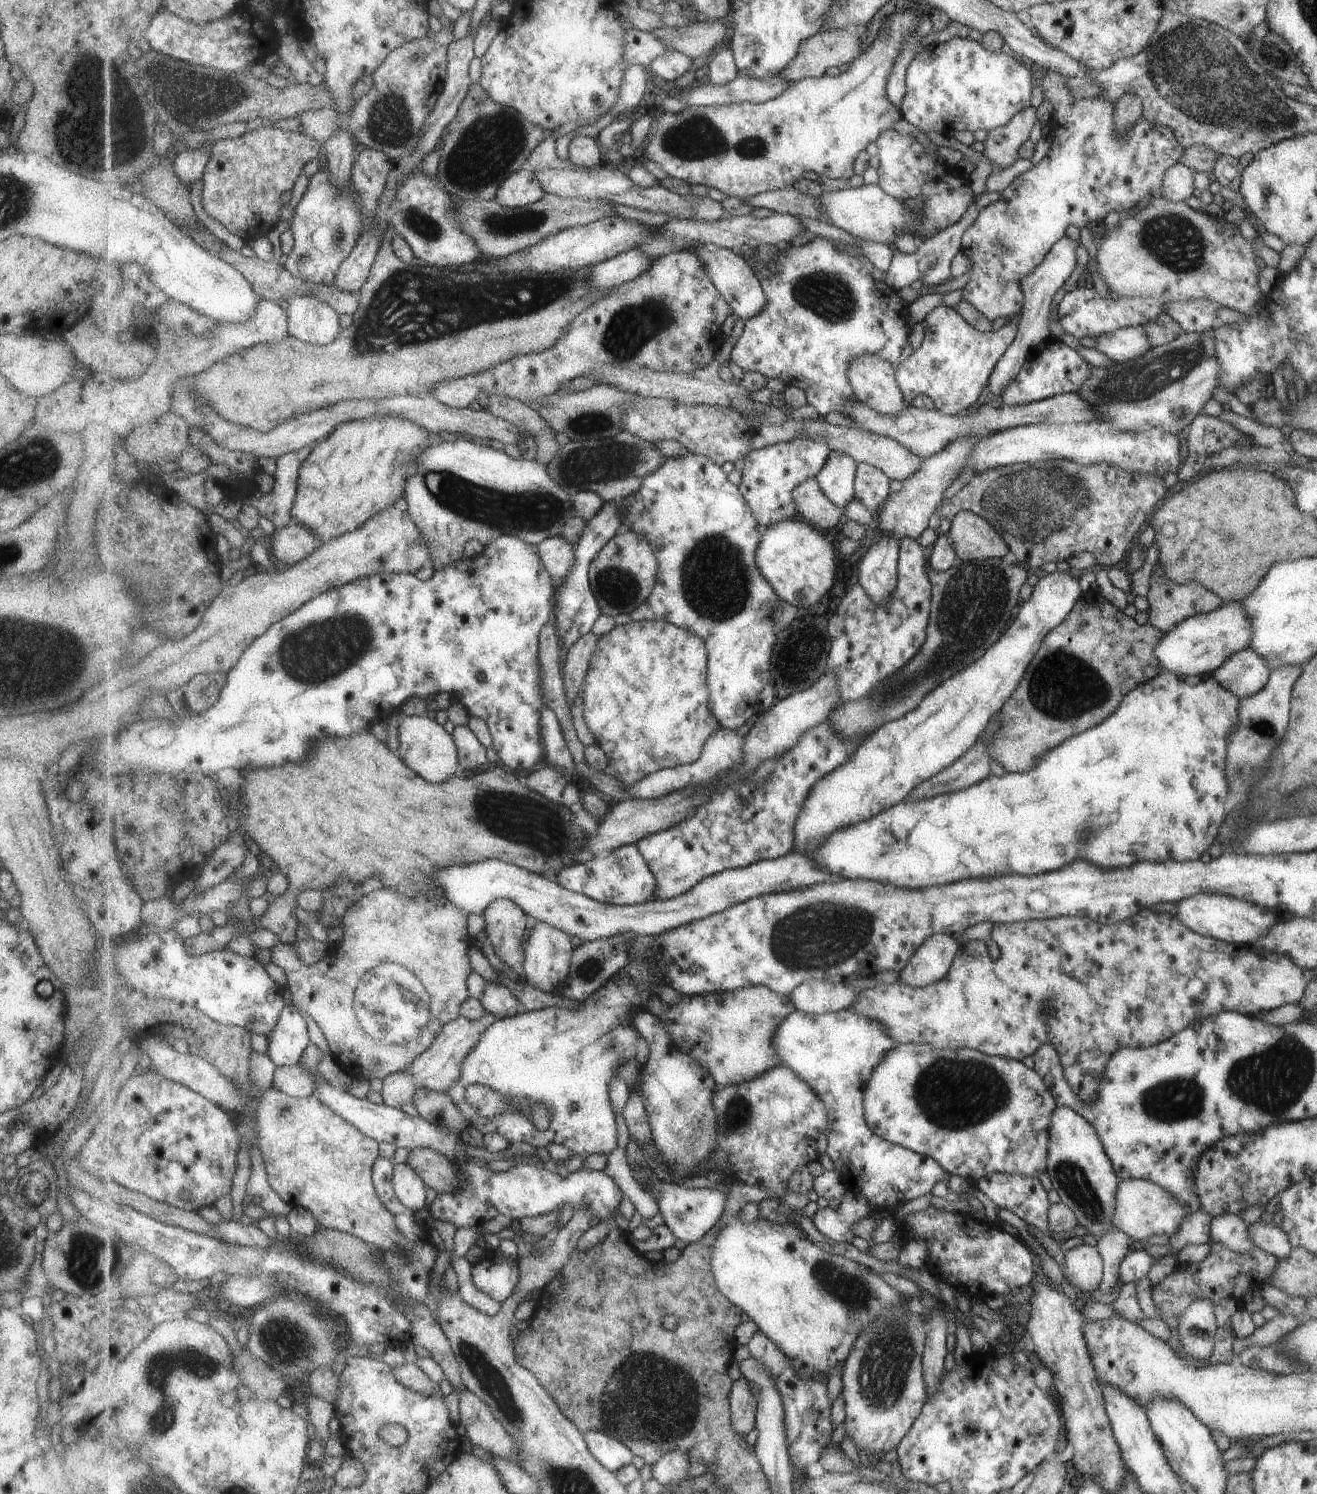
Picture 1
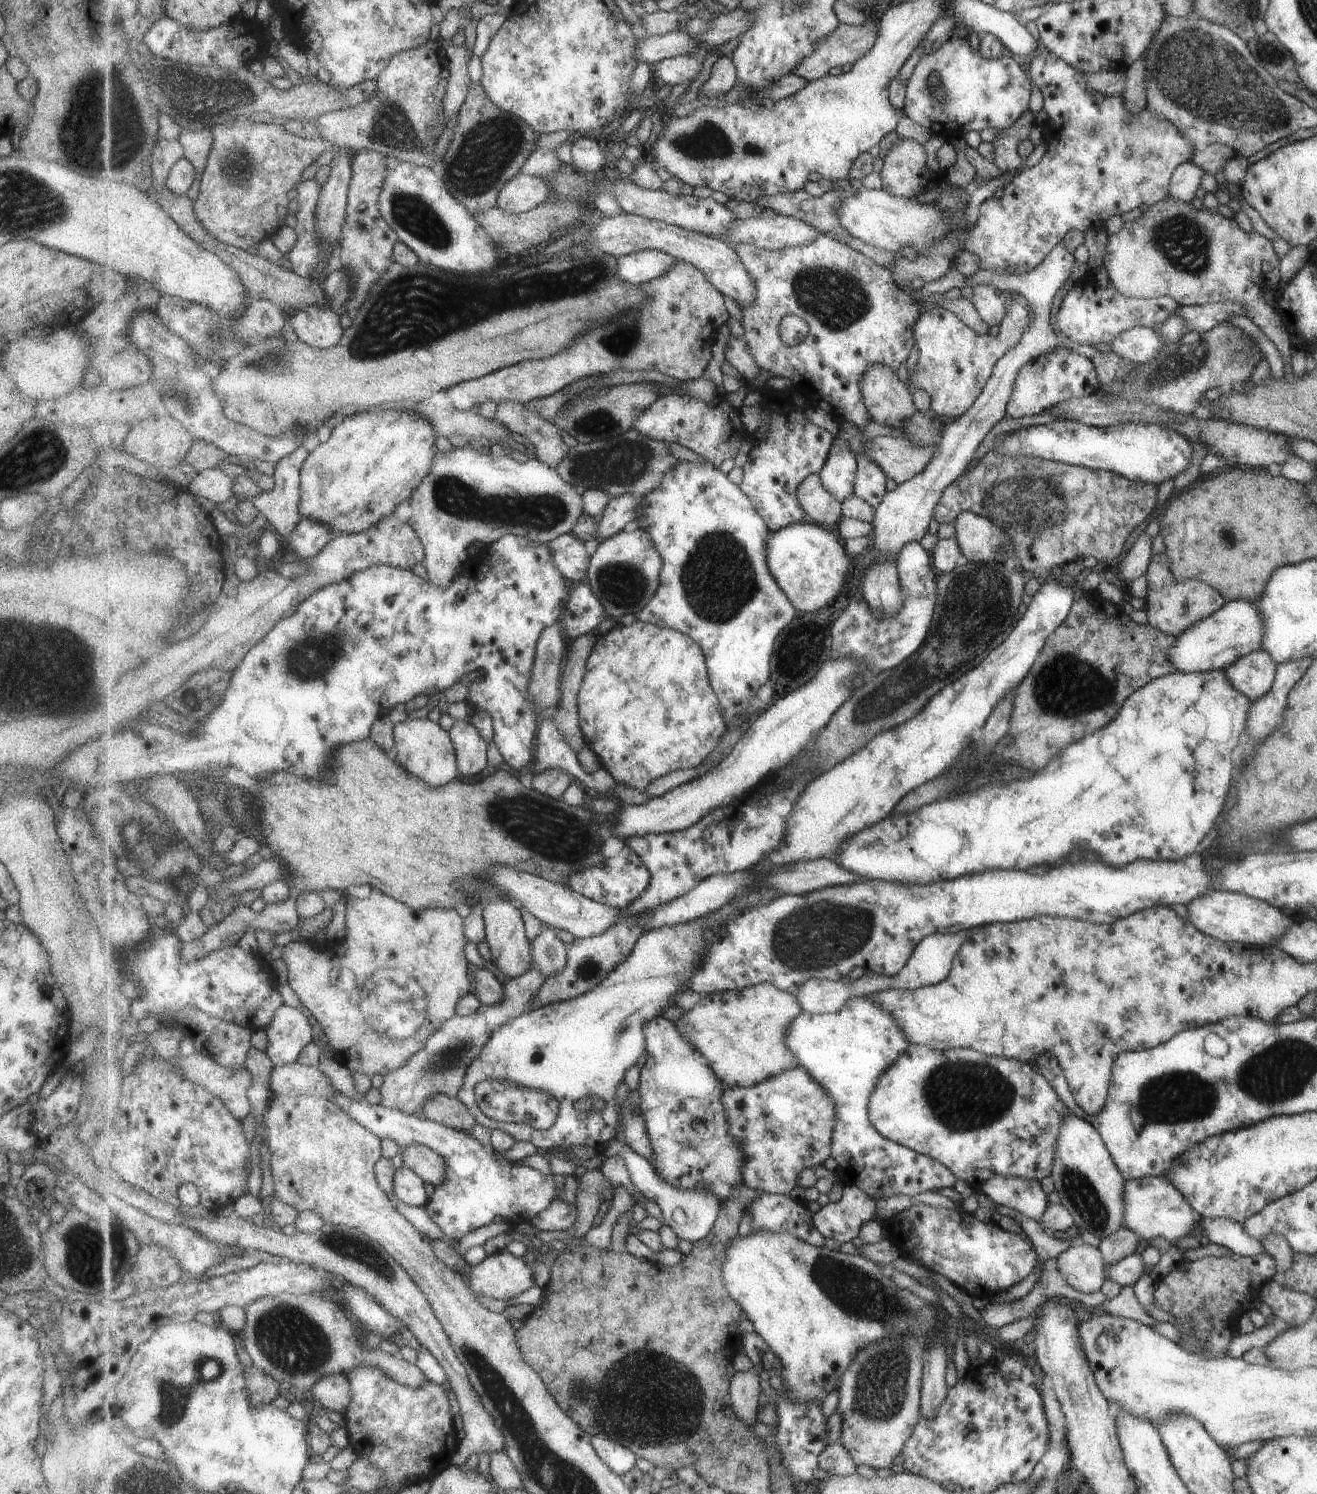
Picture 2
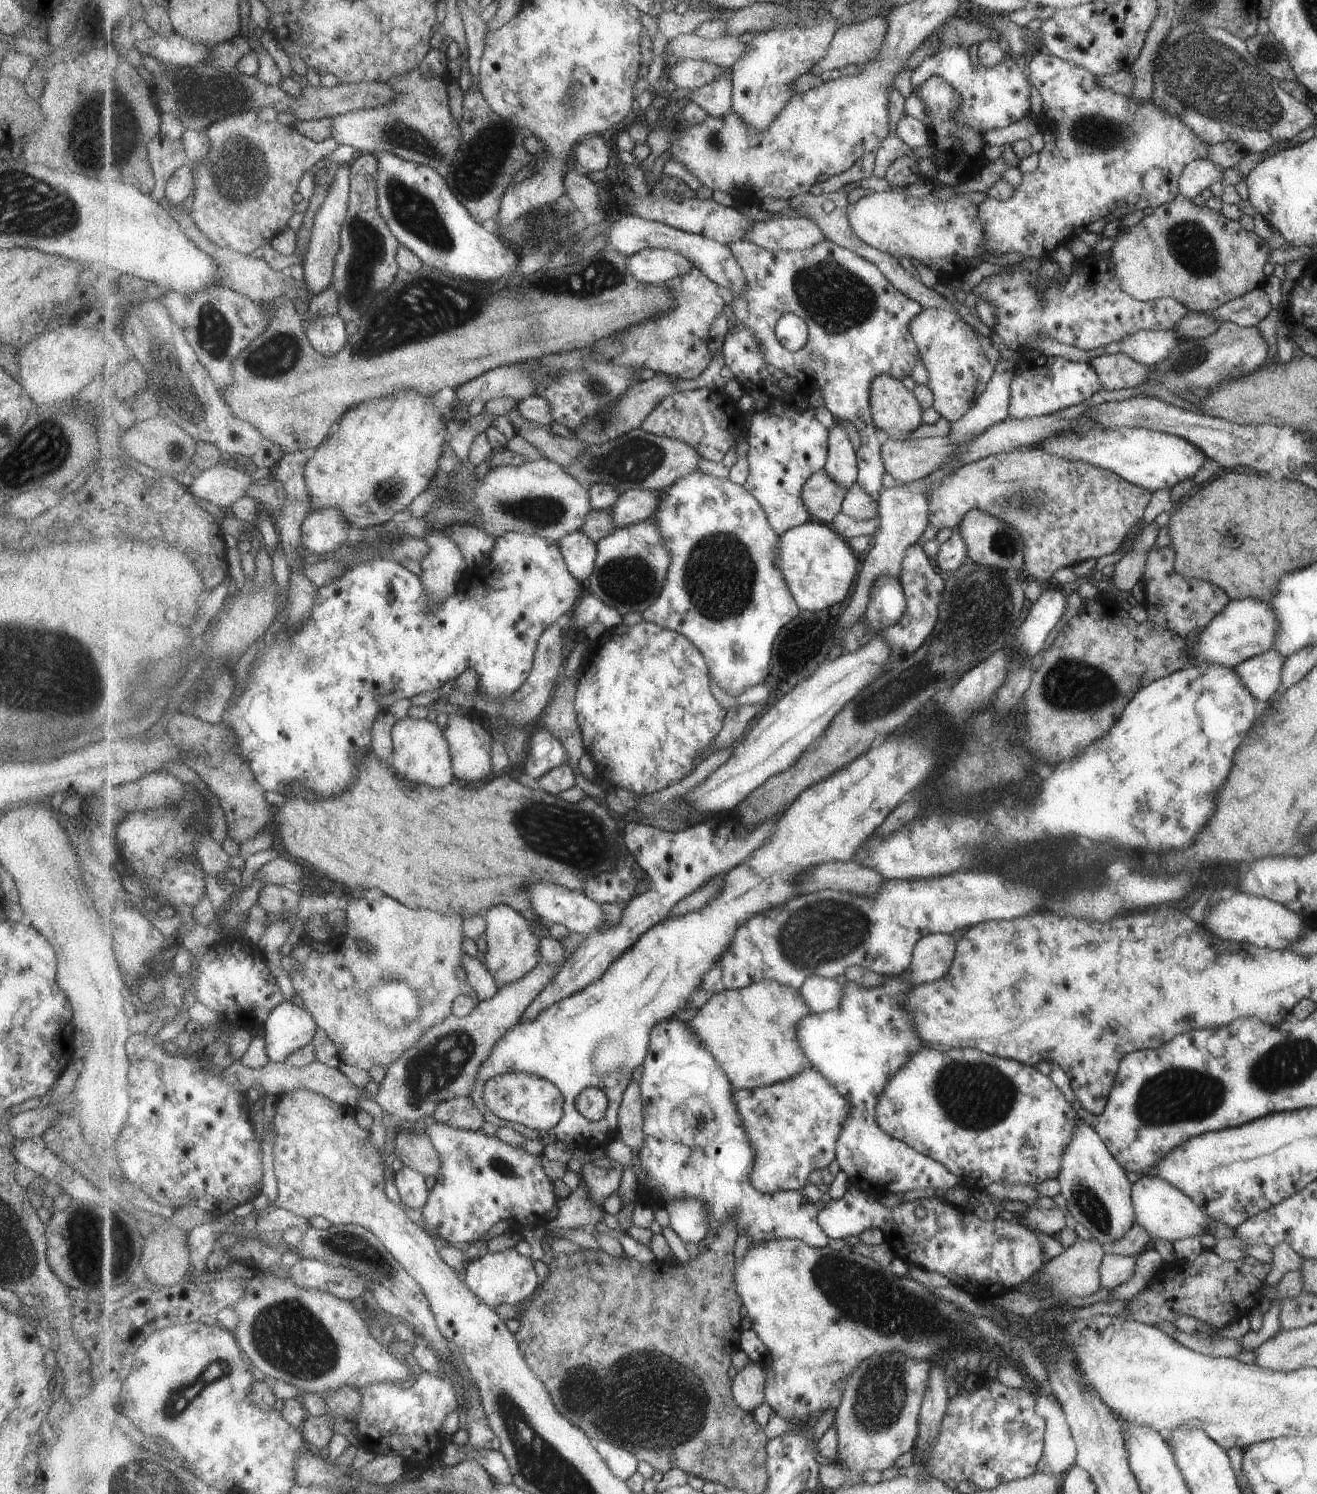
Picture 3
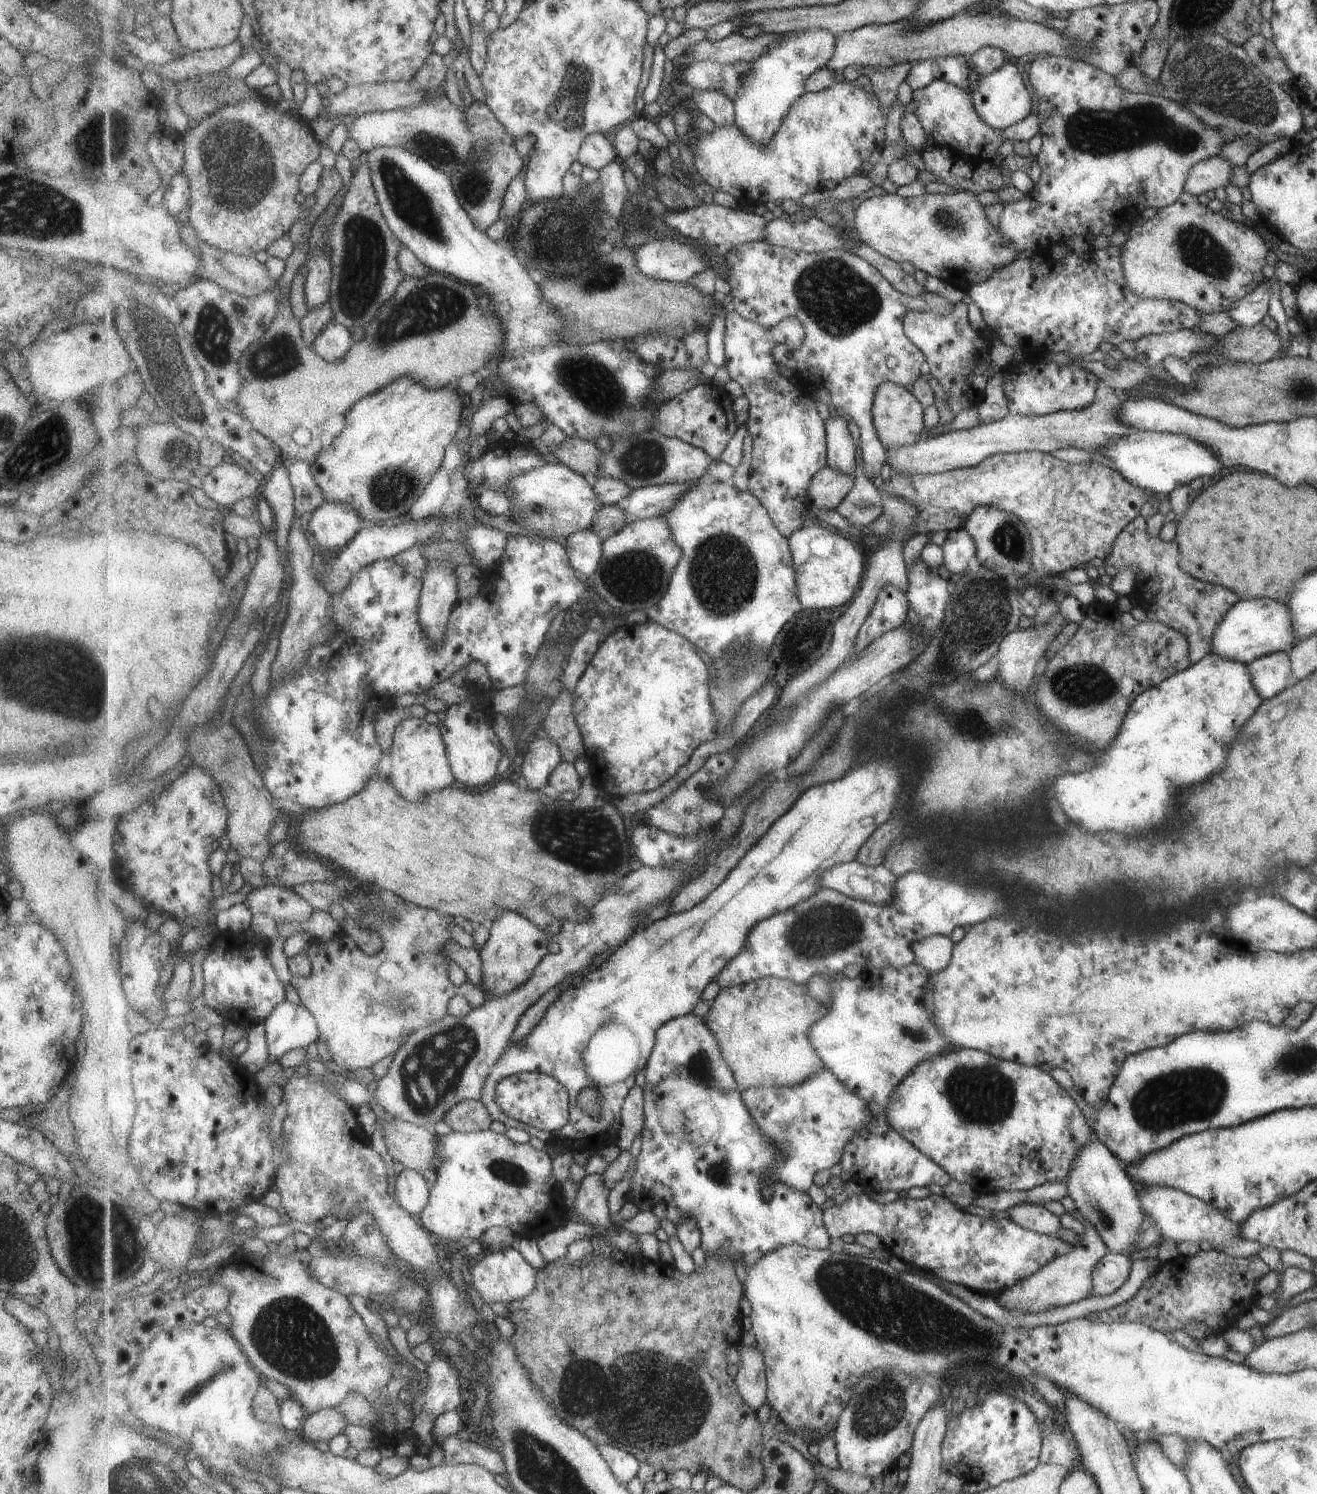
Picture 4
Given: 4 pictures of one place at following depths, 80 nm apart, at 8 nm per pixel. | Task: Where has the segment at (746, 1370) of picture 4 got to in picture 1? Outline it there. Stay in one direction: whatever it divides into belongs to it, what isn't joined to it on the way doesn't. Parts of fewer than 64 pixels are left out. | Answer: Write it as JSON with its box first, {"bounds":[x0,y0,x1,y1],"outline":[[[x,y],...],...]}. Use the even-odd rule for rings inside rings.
{"bounds":[730,1376,758,1436],"outline":[[[744,1376],[734,1381],[730,1401],[735,1428],[746,1436],[756,1428],[758,1398],[751,1392],[751,1386]]]}

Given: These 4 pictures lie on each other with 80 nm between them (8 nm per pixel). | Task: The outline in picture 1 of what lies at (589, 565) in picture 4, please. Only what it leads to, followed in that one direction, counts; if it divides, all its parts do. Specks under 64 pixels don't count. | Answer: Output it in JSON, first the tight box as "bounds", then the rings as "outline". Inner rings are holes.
{"bounds":[538,535,576,581],"outline":[[[562,535],[551,537],[538,545],[540,555],[551,574],[559,581],[565,580],[576,565],[576,544]]]}

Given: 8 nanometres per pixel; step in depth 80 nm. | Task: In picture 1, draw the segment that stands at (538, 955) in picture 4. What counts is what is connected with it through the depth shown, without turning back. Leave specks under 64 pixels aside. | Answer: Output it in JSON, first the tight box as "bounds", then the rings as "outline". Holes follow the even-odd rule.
{"bounds":[485,899,527,968],"outline":[[[509,899],[494,900],[485,910],[486,927],[490,942],[496,956],[509,967],[515,968],[517,964],[526,962],[525,928],[527,928],[527,913],[515,901]]]}

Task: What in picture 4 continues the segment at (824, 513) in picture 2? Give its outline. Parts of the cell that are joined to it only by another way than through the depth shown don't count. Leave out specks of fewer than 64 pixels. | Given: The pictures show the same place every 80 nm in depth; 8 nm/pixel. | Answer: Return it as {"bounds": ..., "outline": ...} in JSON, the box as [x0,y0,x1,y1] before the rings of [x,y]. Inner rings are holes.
{"bounds":[810,465,855,510],"outline":[[[827,465],[814,476],[810,486],[811,502],[813,507],[824,510],[837,510],[839,504],[851,492],[855,478]]]}

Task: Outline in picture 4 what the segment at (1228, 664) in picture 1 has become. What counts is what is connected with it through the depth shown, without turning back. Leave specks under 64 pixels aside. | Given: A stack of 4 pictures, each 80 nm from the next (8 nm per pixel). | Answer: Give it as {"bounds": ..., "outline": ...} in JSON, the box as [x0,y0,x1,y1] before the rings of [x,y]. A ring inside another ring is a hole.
{"bounds":[1247,651,1290,699],"outline":[[[1277,651],[1247,664],[1255,690],[1263,699],[1269,699],[1285,687],[1290,680],[1290,655],[1285,651]]]}

